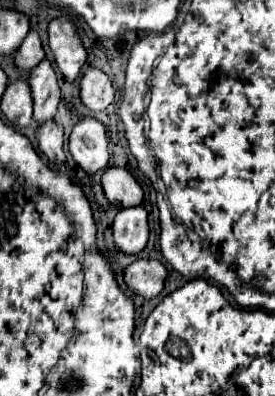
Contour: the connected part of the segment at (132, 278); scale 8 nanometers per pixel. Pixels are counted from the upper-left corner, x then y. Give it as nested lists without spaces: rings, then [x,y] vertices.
[[[137,259],[125,269],[123,281],[135,295],[143,299],[153,299],[161,293],[165,275],[167,271],[157,259]]]

